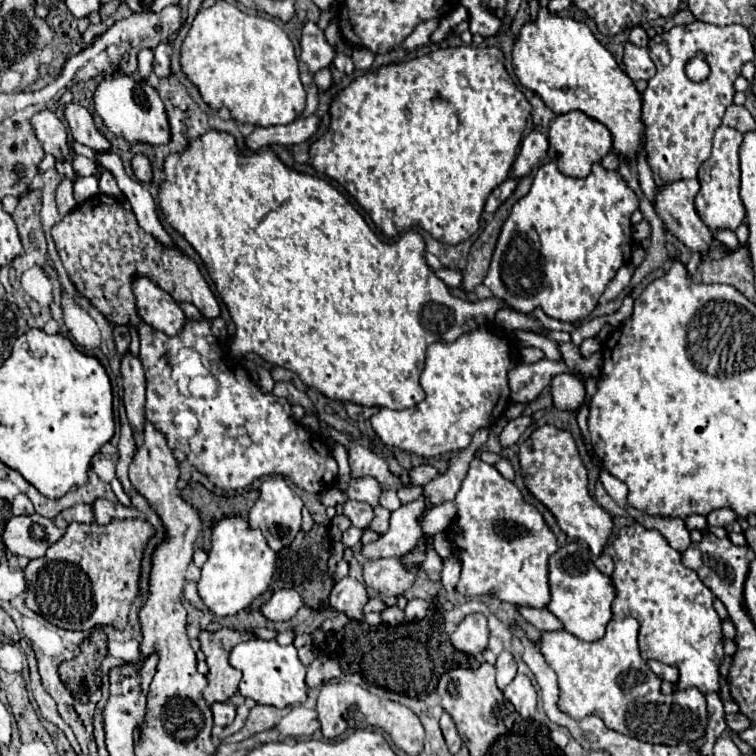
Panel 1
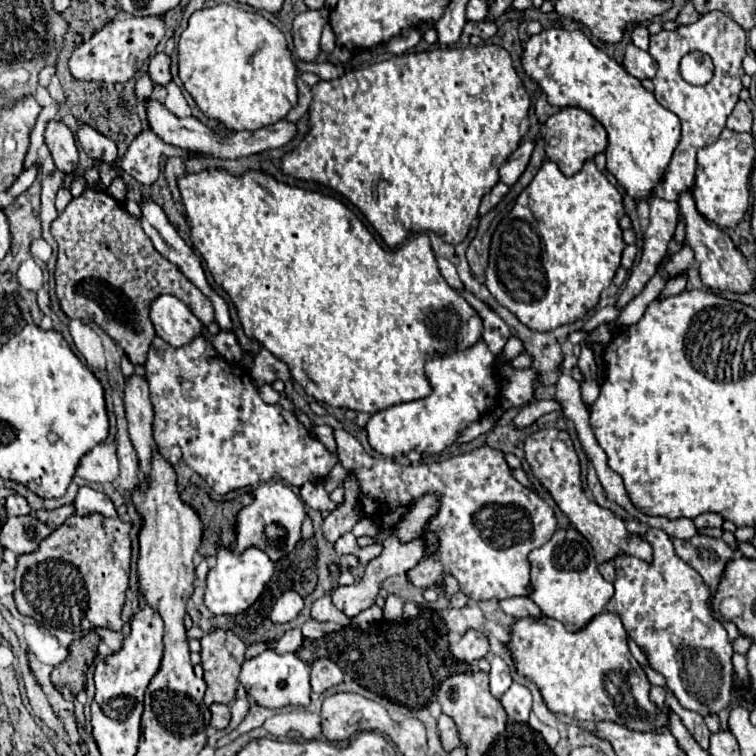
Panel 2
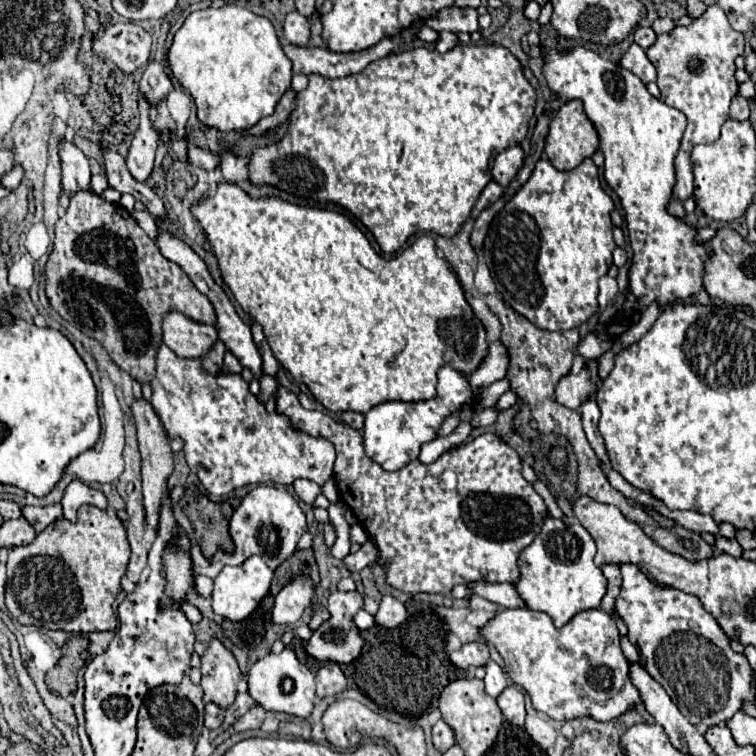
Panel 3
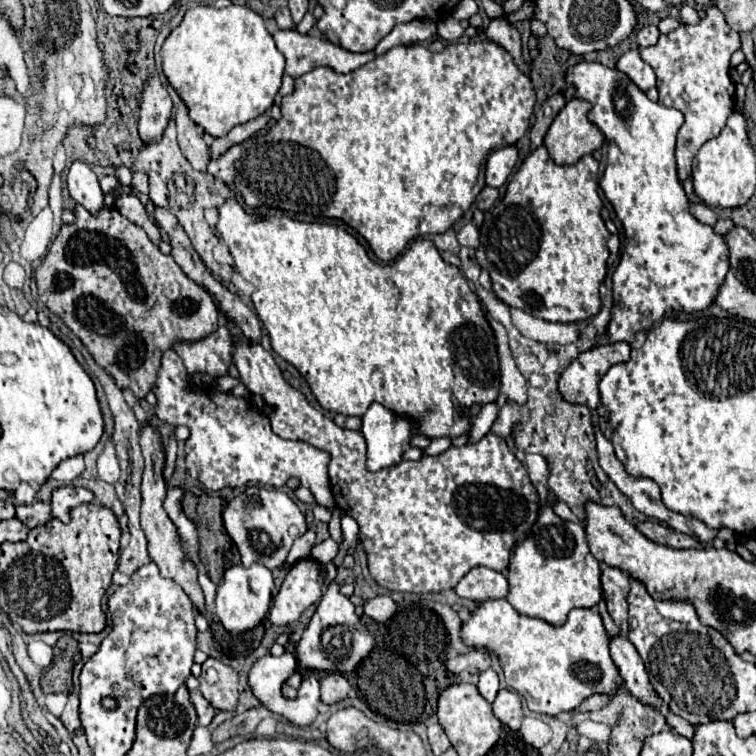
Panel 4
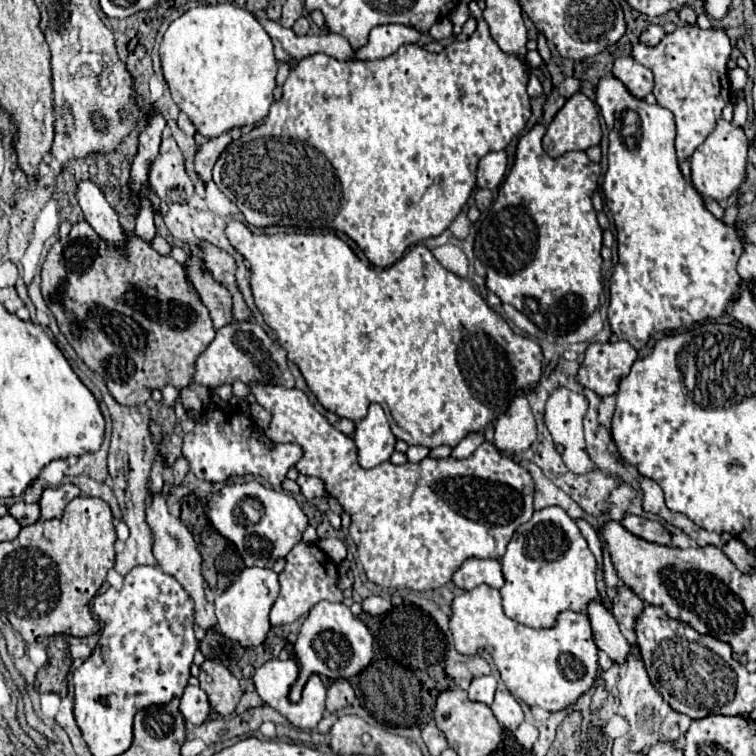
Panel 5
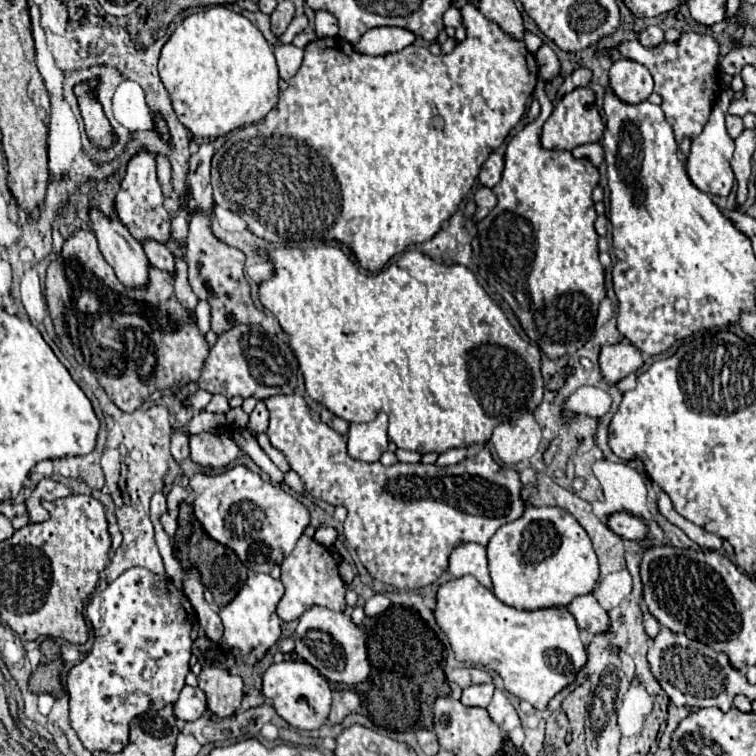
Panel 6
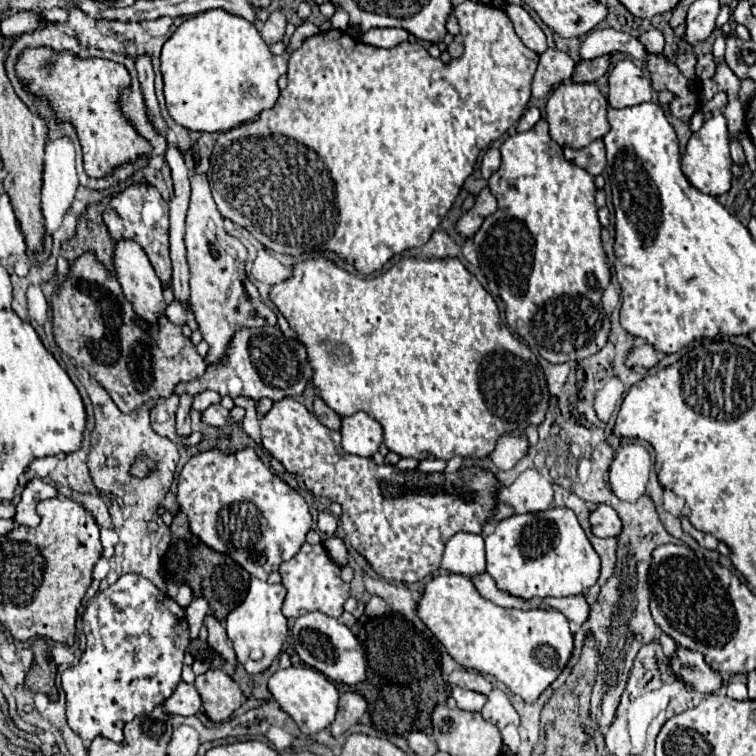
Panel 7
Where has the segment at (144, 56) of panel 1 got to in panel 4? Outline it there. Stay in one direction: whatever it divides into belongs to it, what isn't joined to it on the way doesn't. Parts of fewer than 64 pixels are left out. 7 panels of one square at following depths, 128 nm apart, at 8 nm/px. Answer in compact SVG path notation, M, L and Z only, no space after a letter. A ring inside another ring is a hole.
M490 40L468 42L468 44L462 44L462 42L448 44L438 54L434 54L428 48L418 46L418 44L398 46L398 48L388 50L382 56L376 56L376 60L372 60L372 62L368 62L348 74L338 74L326 66L318 66L318 68L302 74L300 78L294 80L294 92L282 98L282 116L280 116L280 120L276 120L268 128L268 134L248 138L236 146L232 146L224 156L220 156L220 160L210 160L208 172L212 172L212 176L216 180L228 178L230 182L234 182L236 192L244 198L248 208L270 206L270 208L278 208L278 210L286 210L286 212L294 212L294 214L306 212L312 218L324 216L324 218L344 220L370 244L370 248L378 260L390 262L412 240L416 240L420 236L428 236L428 234L442 234L448 228L452 228L456 220L462 218L462 214L470 208L470 204L476 200L480 190L486 186L484 176L482 176L484 160L488 158L488 154L492 150L498 150L504 144L506 146L516 144L526 134L526 130L530 126L534 102L536 102L536 94L534 94L534 86L532 86L530 78L524 76L516 68L516 64L512 62L512 56L504 48L500 48L498 44L494 44Z

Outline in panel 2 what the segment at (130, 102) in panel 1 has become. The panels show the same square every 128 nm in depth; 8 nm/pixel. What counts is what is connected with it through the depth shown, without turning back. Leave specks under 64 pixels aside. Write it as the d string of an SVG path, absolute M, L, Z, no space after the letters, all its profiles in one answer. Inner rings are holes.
M148 100L146 104L146 120L150 124L150 128L166 142L166 144L174 144L180 146L184 150L190 150L194 154L208 154L214 158L228 158L228 160L236 160L236 158L246 158L270 148L280 148L284 144L288 144L294 134L296 134L296 124L288 122L288 120L280 120L276 124L258 128L254 132L244 130L244 132L230 132L230 134L216 134L214 130L210 130L208 126L204 126L200 120L196 118L176 118L172 112L168 112L168 108L164 108L160 102L156 100Z

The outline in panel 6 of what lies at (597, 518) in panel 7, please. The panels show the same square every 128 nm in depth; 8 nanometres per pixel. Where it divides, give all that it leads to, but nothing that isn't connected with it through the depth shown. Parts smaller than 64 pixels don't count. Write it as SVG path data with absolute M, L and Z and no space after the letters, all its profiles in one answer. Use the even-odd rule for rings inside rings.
M614 512L614 514L610 514L606 526L614 534L618 534L618 536L622 536L626 540L634 540L634 542L640 540L640 536L644 536L644 532L646 532L646 524L640 518L628 514L628 512Z

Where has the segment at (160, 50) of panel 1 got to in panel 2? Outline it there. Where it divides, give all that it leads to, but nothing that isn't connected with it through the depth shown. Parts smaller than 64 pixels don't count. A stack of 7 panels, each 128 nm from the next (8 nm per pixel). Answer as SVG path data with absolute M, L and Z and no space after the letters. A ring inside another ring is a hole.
M158 52L150 58L148 76L152 78L154 84L160 84L160 86L166 86L170 82L170 58L164 52Z

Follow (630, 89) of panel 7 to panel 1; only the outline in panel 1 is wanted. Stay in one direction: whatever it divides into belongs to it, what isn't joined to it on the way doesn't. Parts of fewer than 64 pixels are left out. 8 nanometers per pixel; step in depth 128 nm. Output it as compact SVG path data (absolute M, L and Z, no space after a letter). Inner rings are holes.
M632 42L624 48L624 70L626 74L636 80L650 80L656 74L656 66L648 56L646 48L636 48Z

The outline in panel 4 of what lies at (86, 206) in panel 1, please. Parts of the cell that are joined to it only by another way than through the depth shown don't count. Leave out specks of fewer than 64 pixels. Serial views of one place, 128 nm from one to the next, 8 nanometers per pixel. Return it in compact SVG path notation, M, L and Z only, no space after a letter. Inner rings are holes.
M76 206L74 214L74 224L60 228L60 234L36 270L40 300L82 340L96 364L114 378L120 390L130 390L142 400L156 382L162 354L174 342L196 342L216 332L218 308L206 290L180 272L172 256L162 254L148 240L146 232L116 208L104 208L100 216L92 216L86 208Z

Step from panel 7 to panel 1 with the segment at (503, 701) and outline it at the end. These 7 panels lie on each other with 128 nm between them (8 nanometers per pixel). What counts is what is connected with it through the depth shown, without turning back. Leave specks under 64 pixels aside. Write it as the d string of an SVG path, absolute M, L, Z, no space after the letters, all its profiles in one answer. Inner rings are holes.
M516 674L516 678L504 688L506 700L512 702L516 712L522 718L530 718L536 710L536 690L532 682L524 674Z

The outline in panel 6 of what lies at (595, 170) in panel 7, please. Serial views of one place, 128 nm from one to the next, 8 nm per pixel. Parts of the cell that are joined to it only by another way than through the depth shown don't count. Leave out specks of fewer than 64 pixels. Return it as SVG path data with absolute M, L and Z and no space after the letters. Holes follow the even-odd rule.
M598 142L594 144L584 144L584 146L578 146L572 150L572 156L574 158L588 158L592 164L600 166L602 160L604 160L604 152L602 152L602 146Z

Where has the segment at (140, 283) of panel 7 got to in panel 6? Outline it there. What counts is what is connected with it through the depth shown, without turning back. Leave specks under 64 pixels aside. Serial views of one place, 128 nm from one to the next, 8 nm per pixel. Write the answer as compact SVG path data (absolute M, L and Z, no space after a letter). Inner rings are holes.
M92 208L90 218L100 244L100 252L114 268L118 280L126 288L146 288L150 264L142 244L114 216L106 218Z

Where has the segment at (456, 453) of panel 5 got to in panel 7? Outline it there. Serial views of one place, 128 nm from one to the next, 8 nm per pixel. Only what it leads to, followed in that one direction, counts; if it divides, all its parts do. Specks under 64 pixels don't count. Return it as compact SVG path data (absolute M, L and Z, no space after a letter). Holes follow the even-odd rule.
M426 458L426 460L420 460L420 464L418 464L418 472L424 472L424 474L428 474L428 472L442 472L446 468L446 462L444 460L436 460L436 458Z

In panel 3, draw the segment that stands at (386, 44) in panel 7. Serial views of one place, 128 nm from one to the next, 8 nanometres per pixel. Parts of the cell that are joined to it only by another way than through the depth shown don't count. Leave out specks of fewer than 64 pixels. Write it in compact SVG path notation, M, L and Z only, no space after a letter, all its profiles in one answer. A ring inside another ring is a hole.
M422 24L422 26L418 28L418 34L416 34L416 38L418 38L418 40L430 42L430 44L432 44L432 42L436 42L436 40L438 40L438 36L440 36L440 34L438 34L434 28L430 28L428 24Z

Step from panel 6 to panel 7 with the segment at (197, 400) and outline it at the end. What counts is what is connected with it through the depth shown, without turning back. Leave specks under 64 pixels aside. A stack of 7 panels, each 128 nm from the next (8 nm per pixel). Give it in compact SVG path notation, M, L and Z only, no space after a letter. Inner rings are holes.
M172 394L169 398L159 401L156 406L150 410L150 422L152 430L158 436L164 436L172 440L176 446L194 446L202 440L200 432L192 432L190 436L180 436L176 432L176 422L174 408L178 408L179 396Z

